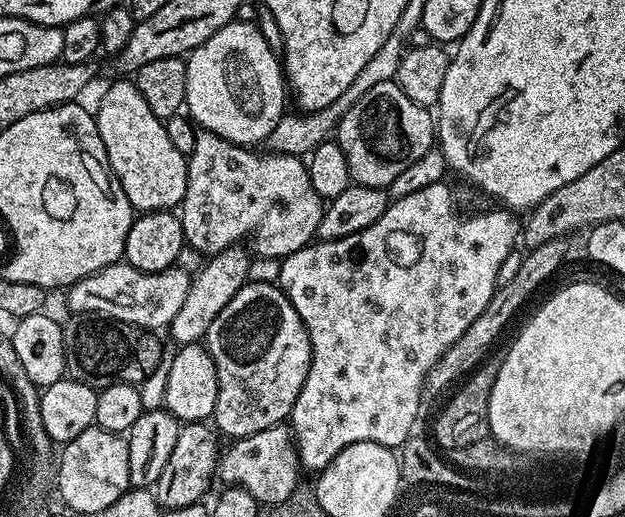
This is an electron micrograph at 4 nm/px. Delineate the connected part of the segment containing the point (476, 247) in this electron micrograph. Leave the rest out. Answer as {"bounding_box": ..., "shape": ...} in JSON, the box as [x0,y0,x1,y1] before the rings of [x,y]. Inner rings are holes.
{"bounding_box":[276,182,520,473],"shape":[[[445,182],[437,183],[436,185],[428,185],[424,189],[419,189],[417,193],[408,193],[408,197],[400,197],[393,200],[390,206],[386,208],[384,217],[380,217],[380,221],[376,221],[376,225],[368,225],[368,229],[352,233],[352,237],[340,237],[339,239],[323,239],[321,241],[311,242],[309,245],[300,248],[296,253],[286,256],[281,260],[278,271],[278,279],[276,278],[277,286],[281,287],[282,292],[288,297],[288,301],[292,301],[292,305],[296,309],[296,313],[300,313],[300,321],[304,321],[306,332],[310,338],[310,368],[308,369],[308,377],[304,381],[304,385],[300,389],[300,397],[296,397],[296,405],[290,410],[289,426],[292,428],[294,436],[294,447],[298,450],[298,461],[303,468],[306,467],[311,473],[323,471],[325,467],[336,457],[336,453],[340,453],[340,449],[344,449],[348,445],[352,445],[356,441],[372,441],[376,445],[384,445],[391,449],[398,449],[402,446],[407,438],[412,435],[415,430],[414,422],[418,419],[418,406],[424,403],[422,397],[422,386],[426,383],[426,374],[432,369],[432,365],[436,365],[436,361],[440,361],[440,357],[445,351],[450,348],[452,341],[456,341],[456,337],[460,337],[460,333],[464,333],[464,329],[468,329],[468,325],[472,325],[472,321],[476,321],[476,317],[480,317],[480,313],[484,313],[484,305],[488,305],[488,301],[496,288],[499,286],[498,274],[500,273],[500,264],[504,261],[504,257],[508,257],[508,253],[515,250],[516,240],[520,235],[519,220],[514,220],[515,216],[509,210],[497,209],[498,211],[486,211],[483,215],[474,215],[471,219],[461,219],[458,216],[458,211],[454,208],[454,197],[446,188]]]}

